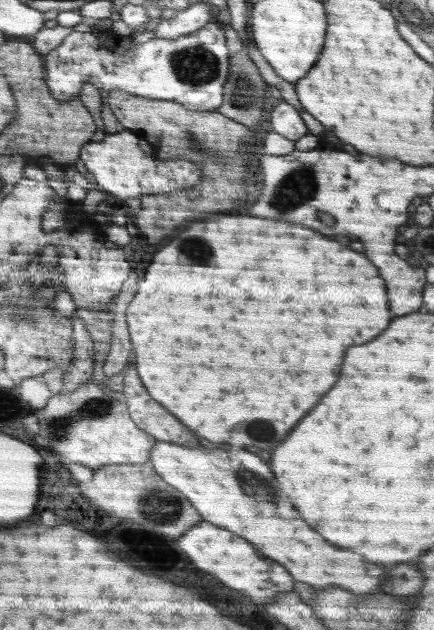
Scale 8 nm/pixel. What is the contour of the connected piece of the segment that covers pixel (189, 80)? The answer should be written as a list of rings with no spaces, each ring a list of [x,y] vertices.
[[[215,20],[200,28],[200,30],[196,30],[196,32],[182,35],[176,37],[175,39],[163,39],[154,37],[145,43],[136,43],[134,42],[132,36],[121,36],[114,32],[103,39],[101,36],[95,35],[92,30],[85,32],[73,31],[66,37],[66,39],[58,48],[54,49],[46,56],[47,78],[48,81],[50,81],[52,93],[55,94],[55,97],[58,100],[73,100],[73,98],[80,98],[84,84],[91,82],[94,84],[94,87],[97,87],[99,90],[102,89],[104,91],[108,91],[109,94],[111,94],[112,91],[116,89],[122,89],[128,91],[128,93],[131,93],[132,95],[144,96],[151,98],[152,100],[174,101],[183,104],[186,108],[196,111],[214,111],[223,103],[224,83],[228,78],[228,67],[230,67],[230,54],[228,52],[228,47],[226,46],[226,37],[224,37],[224,30]]]

